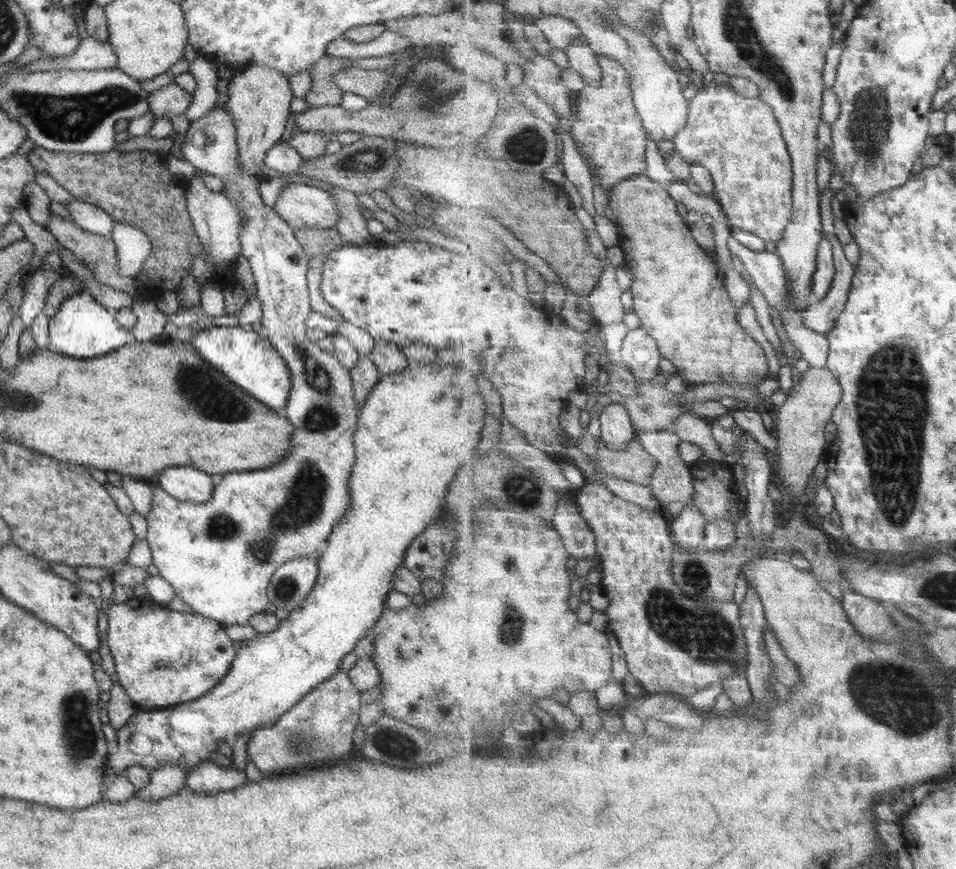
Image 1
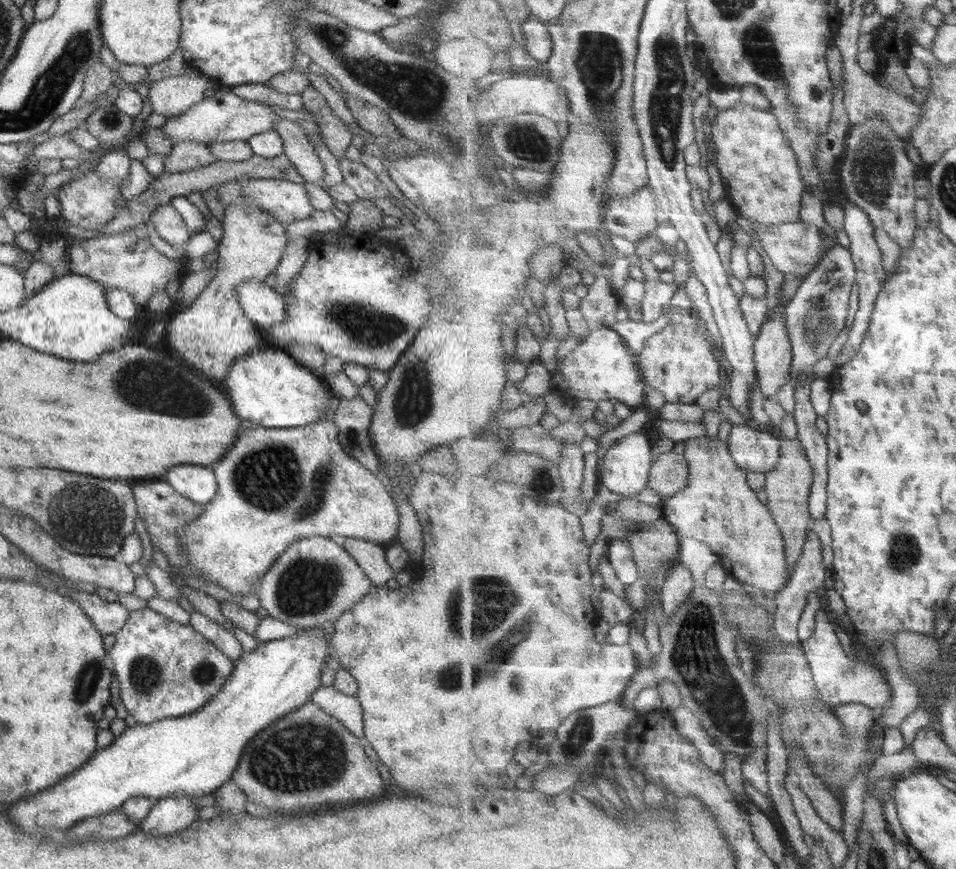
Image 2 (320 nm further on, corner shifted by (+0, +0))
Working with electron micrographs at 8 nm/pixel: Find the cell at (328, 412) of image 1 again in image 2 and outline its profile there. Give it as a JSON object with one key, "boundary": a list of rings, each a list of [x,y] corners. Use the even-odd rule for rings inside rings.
{"boundary":[[[332,411],[318,422],[295,428],[265,428],[243,423],[231,448],[211,466],[216,480],[215,496],[203,506],[201,515],[190,520],[178,535],[180,550],[188,556],[195,578],[204,584],[215,582],[229,594],[243,596],[255,593],[257,581],[271,568],[271,563],[300,538],[327,538],[337,534],[384,546],[394,543],[398,512],[385,481],[349,458],[337,440]]]}

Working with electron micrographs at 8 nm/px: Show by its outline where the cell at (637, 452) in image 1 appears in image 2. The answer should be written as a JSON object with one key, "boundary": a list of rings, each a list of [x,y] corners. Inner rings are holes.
{"boundary":[[[675,452],[656,455],[649,470],[648,488],[653,489],[662,501],[672,498],[688,485],[688,469],[684,455]]]}

